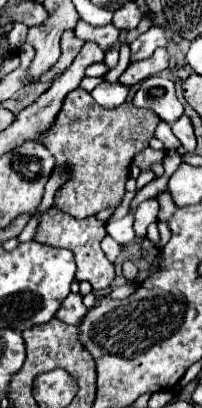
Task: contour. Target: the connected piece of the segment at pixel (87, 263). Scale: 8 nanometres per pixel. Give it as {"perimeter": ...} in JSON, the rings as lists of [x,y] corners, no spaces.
{"perimeter":[[[51,206],[49,210],[45,210],[41,214],[39,226],[37,226],[37,234],[33,236],[33,240],[41,242],[41,244],[47,244],[47,246],[53,246],[53,248],[67,248],[67,250],[71,250],[73,256],[75,256],[75,264],[77,264],[75,280],[77,282],[89,282],[93,286],[93,290],[103,290],[115,278],[113,264],[105,258],[103,250],[99,248],[99,242],[105,236],[107,236],[105,224],[101,220],[97,220],[95,216],[77,220],[77,218],[61,212],[57,206]]]}

